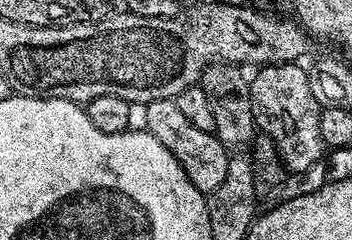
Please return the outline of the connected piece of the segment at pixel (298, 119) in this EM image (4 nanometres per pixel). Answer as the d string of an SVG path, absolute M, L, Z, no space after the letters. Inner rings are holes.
M288 62L285 64L268 64L260 67L254 77L250 77L251 105L255 107L257 128L260 133L273 138L277 150L281 154L283 164L288 173L307 172L319 159L325 156L325 145L321 138L321 106L317 98L313 98L311 78L308 69L302 68L302 63Z

